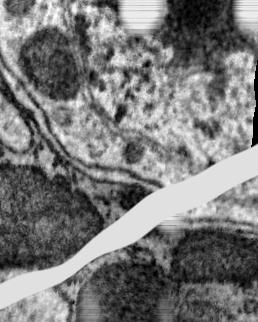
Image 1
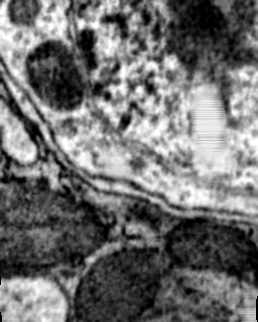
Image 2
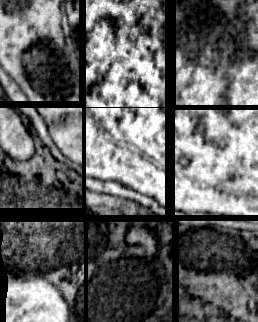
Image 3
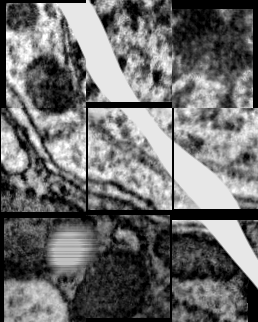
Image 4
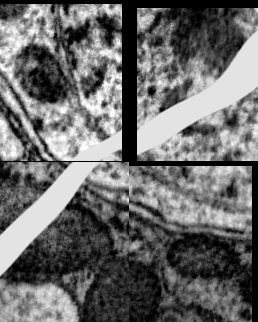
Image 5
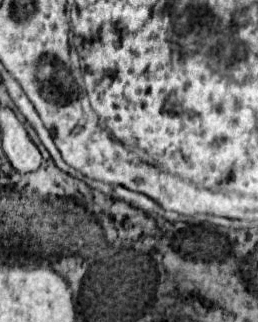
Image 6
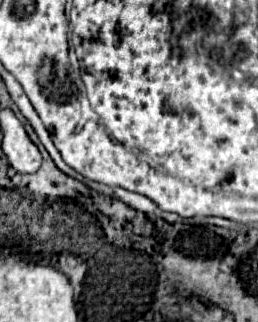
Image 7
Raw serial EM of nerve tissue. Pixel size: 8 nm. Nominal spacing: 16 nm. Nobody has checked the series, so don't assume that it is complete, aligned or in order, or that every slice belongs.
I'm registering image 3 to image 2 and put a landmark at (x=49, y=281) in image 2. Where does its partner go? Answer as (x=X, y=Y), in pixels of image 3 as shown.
(x=47, y=288)

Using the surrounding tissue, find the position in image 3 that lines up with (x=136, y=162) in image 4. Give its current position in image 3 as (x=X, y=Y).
(x=136, y=161)

